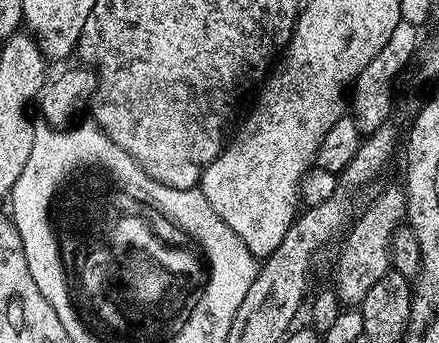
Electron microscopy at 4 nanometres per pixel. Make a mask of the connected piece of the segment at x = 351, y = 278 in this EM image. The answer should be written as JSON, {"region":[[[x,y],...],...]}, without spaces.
{"region":[[[391,185],[383,190],[375,202],[354,218],[353,224],[342,238],[339,258],[335,261],[335,282],[333,288],[340,302],[347,307],[362,306],[365,295],[373,288],[373,283],[381,279],[392,268],[391,240],[396,229],[404,224],[407,215],[407,195],[402,188]]]}

